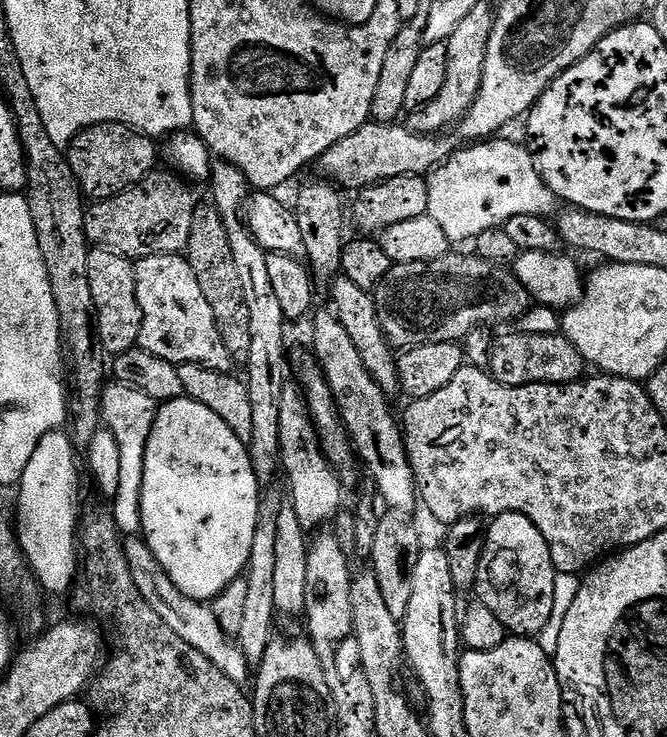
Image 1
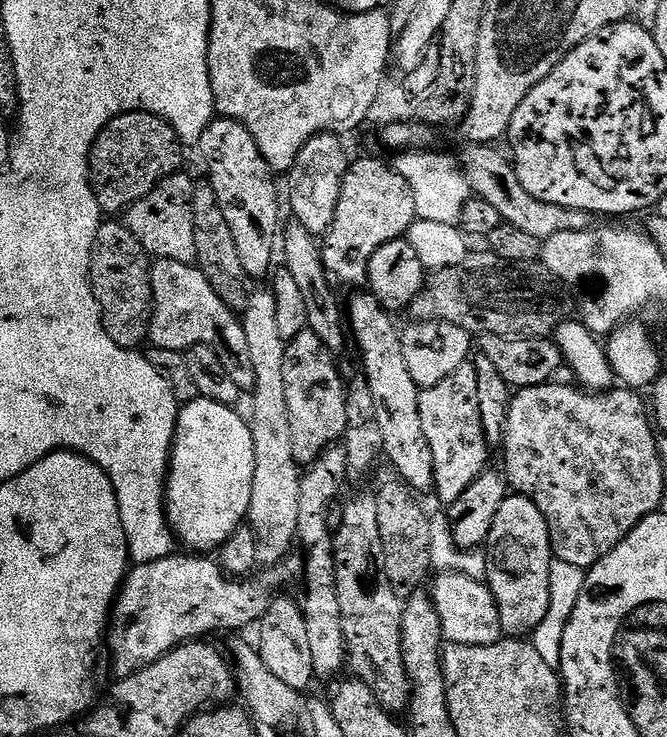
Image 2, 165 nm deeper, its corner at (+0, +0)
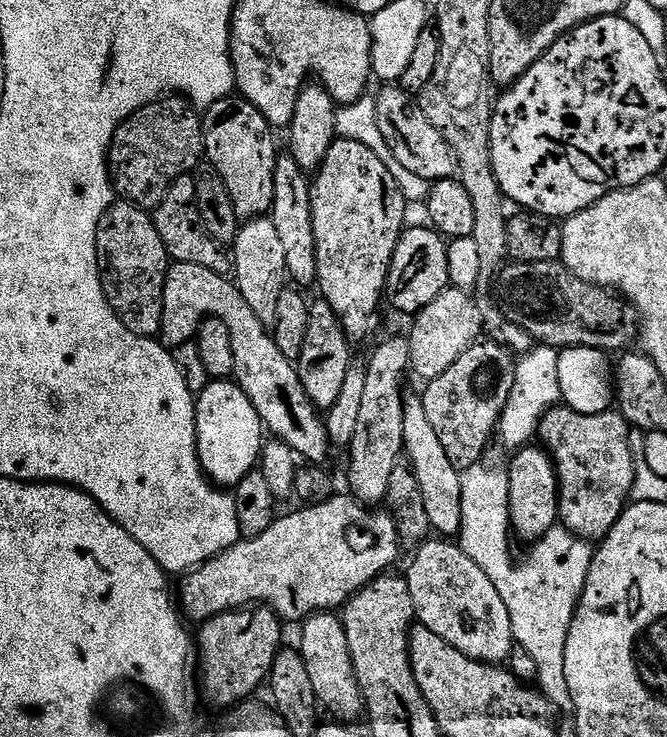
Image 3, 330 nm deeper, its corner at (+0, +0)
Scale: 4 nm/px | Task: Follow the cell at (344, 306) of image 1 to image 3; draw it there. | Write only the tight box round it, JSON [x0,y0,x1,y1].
[402,394,462,538]

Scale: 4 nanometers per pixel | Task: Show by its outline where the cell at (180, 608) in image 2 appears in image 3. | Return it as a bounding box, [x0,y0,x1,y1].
[178,494,402,622]

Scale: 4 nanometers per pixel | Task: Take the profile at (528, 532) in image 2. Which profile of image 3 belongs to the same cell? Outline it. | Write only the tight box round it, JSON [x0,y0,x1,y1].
[507,446,560,542]

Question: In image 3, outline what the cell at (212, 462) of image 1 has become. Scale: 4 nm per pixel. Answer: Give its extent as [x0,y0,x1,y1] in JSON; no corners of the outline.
[196,379,266,486]

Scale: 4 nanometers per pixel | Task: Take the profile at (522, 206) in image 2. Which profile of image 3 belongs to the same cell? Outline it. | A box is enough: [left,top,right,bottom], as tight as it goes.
[376,86,458,182]

